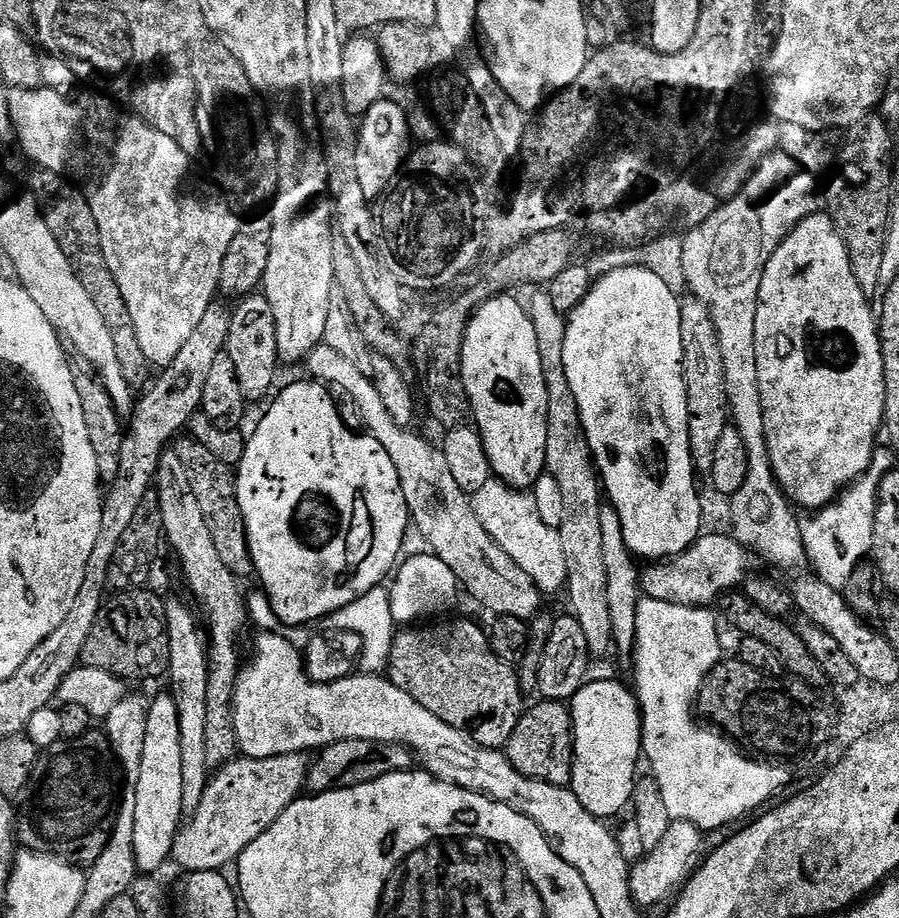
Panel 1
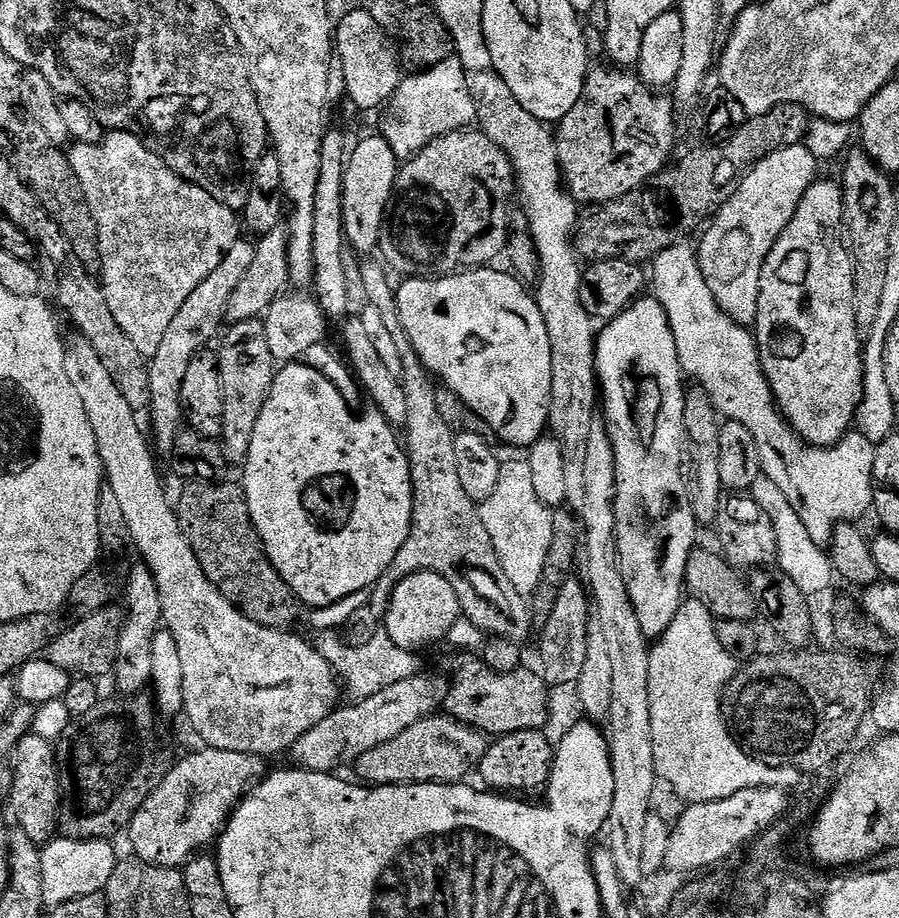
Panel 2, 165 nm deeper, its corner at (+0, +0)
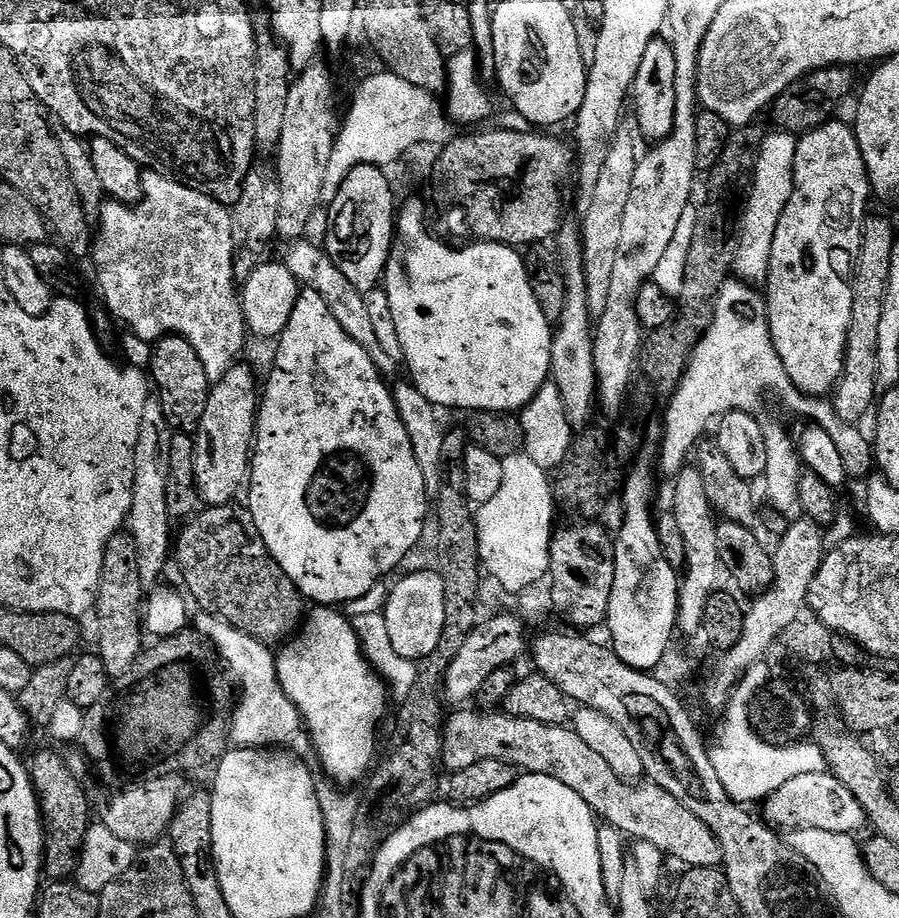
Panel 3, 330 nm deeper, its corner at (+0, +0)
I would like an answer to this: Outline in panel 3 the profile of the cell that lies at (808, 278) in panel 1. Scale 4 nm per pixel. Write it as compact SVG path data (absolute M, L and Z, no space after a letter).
M829 122L797 139L790 202L786 202L778 230L774 230L766 303L774 350L778 350L778 358L782 358L786 374L790 374L790 382L807 396L827 397L844 372L844 351L854 310L854 258L860 253L862 230L869 211L868 196L870 200L866 162L856 133L849 125Z

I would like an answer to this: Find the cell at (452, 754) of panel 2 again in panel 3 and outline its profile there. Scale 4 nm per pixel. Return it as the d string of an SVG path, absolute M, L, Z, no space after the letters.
M456 710L456 713L449 715L445 719L443 724L443 767L449 768L450 771L456 772L455 774L466 774L474 766L478 766L478 762L486 762L487 760L501 760L507 764L512 764L518 770L523 770L525 773L533 776L549 776L554 778L558 782L562 782L562 786L570 786L570 790L574 790L574 794L578 794L578 798L582 798L582 802L586 802L592 807L593 813L603 823L611 824L613 828L617 828L620 832L624 833L625 837L631 838L633 841L641 840L642 842L651 842L653 846L658 846L658 850L664 852L665 857L671 858L672 856L676 860L681 860L684 866L693 868L717 868L723 863L723 856L721 854L721 846L716 838L714 838L713 832L700 818L690 814L690 810L686 810L686 806L682 806L682 802L678 802L678 798L674 798L674 794L670 794L666 790L662 790L662 786L651 782L629 782L619 777L618 774L610 768L609 763L605 761L597 753L597 751L590 750L589 746L586 746L585 742L582 742L582 738L578 736L576 731L573 731L571 727L561 726L559 724L543 724L542 722L534 722L533 720L527 720L526 718L518 718L517 716L509 716L500 710L475 710L476 712L460 712L464 710Z

